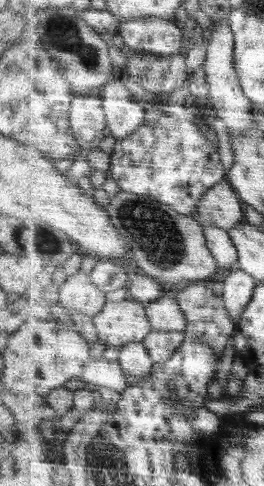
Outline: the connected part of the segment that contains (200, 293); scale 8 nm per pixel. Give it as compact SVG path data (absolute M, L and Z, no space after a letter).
M198 281L189 283L186 290L178 292L176 298L180 301L184 312L189 320L186 330L186 339L202 339L213 346L217 357L224 356L224 350L228 348L228 342L232 338L234 331L237 331L237 325L234 316L231 315L227 307L227 301L223 296L216 295L212 288L212 281Z

